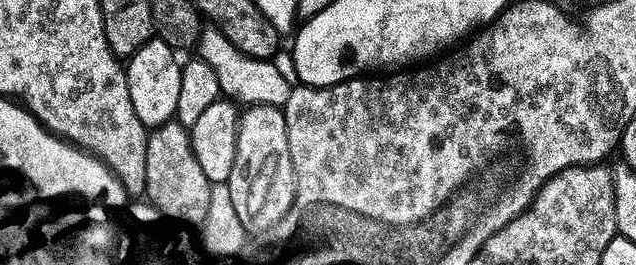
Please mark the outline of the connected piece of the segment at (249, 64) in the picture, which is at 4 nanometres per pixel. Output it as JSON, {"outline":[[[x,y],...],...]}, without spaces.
{"outline":[[[204,28],[199,35],[198,49],[198,60],[204,61],[215,72],[220,90],[224,94],[234,95],[240,102],[248,101],[246,104],[251,107],[257,105],[282,107],[286,105],[293,88],[292,82],[289,83],[283,78],[282,71],[275,66],[275,63],[256,61],[254,57],[246,57],[244,53],[237,51],[237,47],[227,38],[227,34],[222,28],[207,30]]]}

